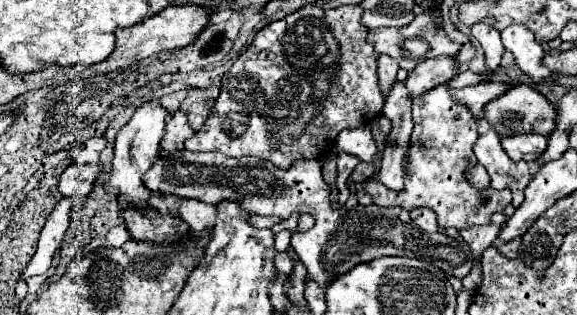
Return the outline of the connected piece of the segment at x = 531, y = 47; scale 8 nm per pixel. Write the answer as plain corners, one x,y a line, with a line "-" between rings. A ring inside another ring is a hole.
513,24
501,32
501,40
503,40
503,46
509,52
513,52
515,62
523,74
527,74
539,82
551,76
549,68
541,62
541,58
543,58
541,44
535,40
531,30
527,30
521,24

